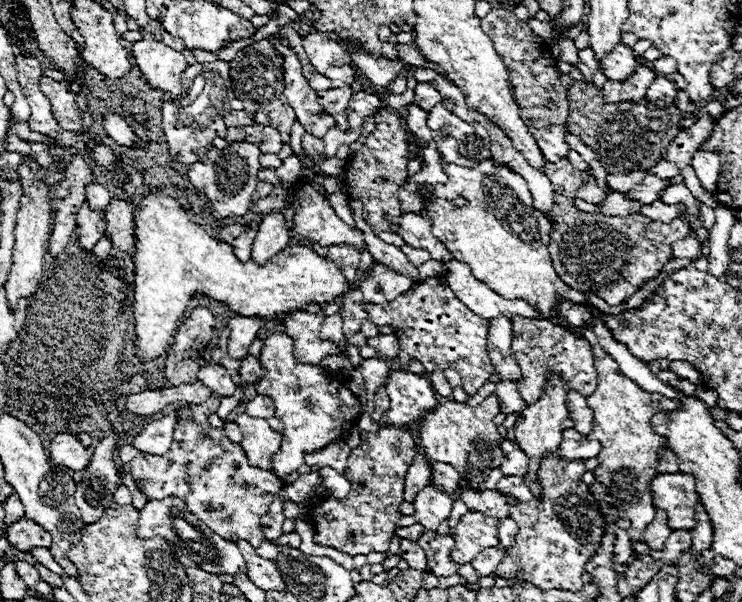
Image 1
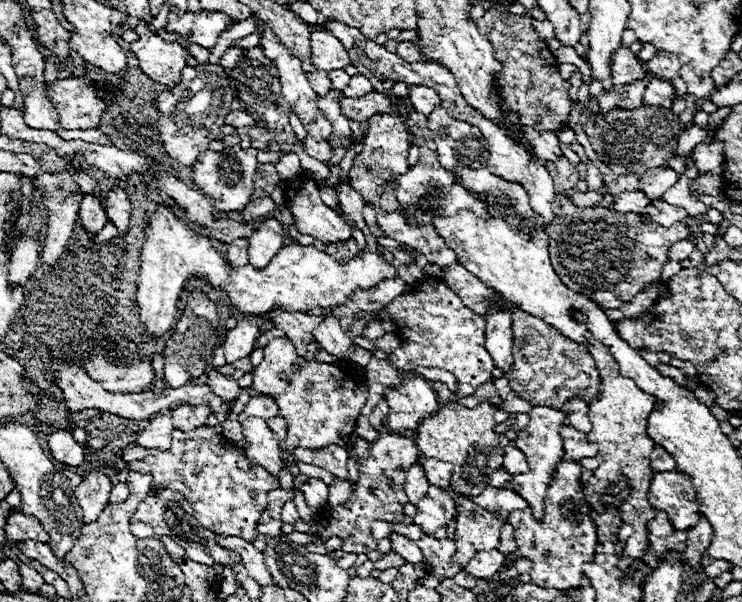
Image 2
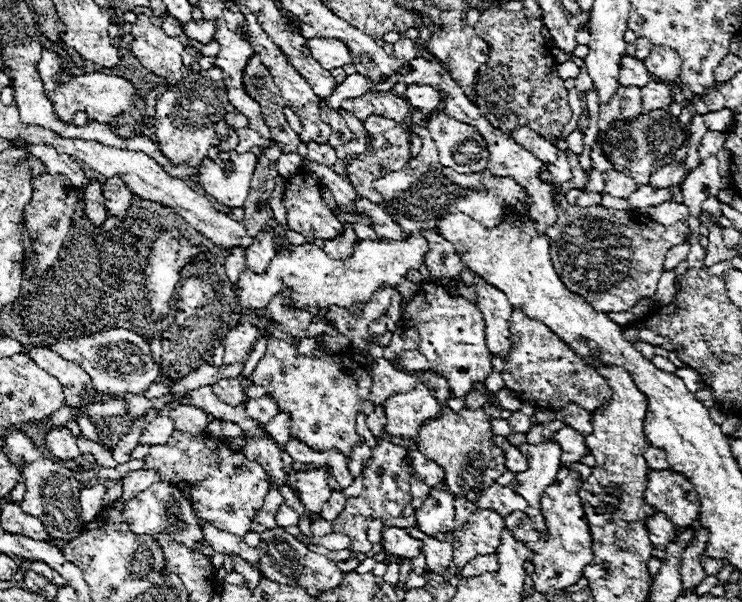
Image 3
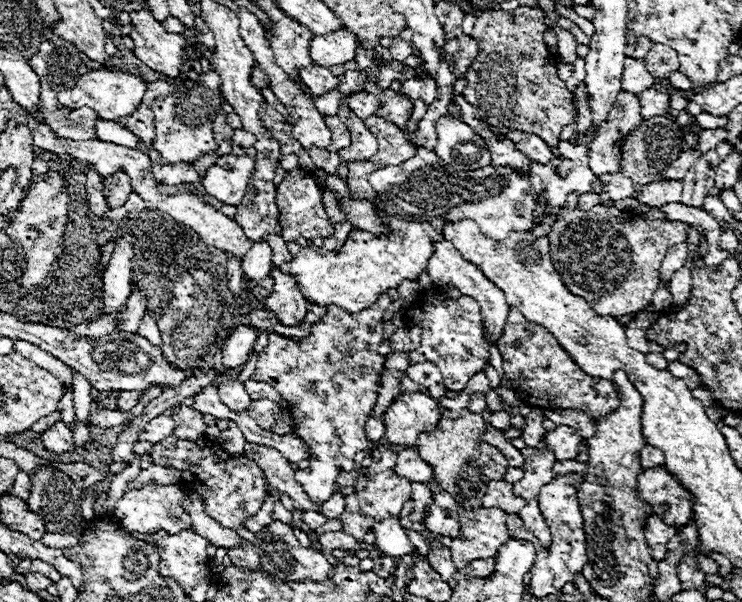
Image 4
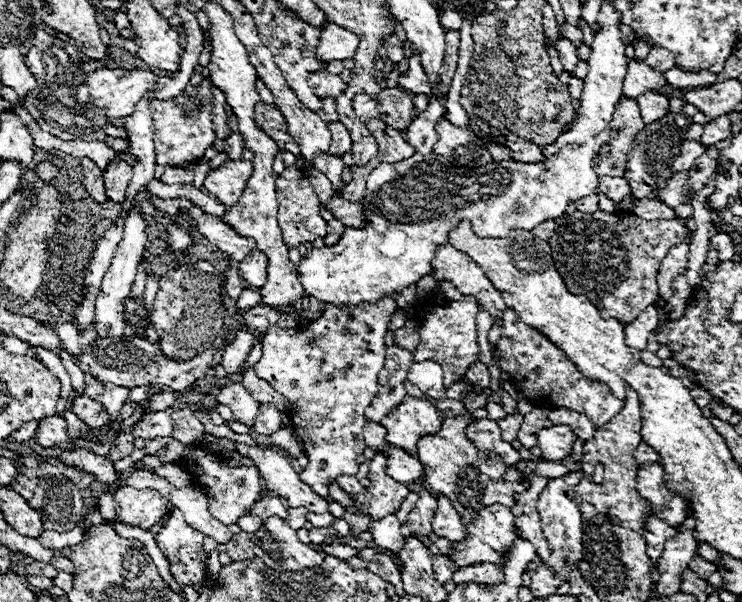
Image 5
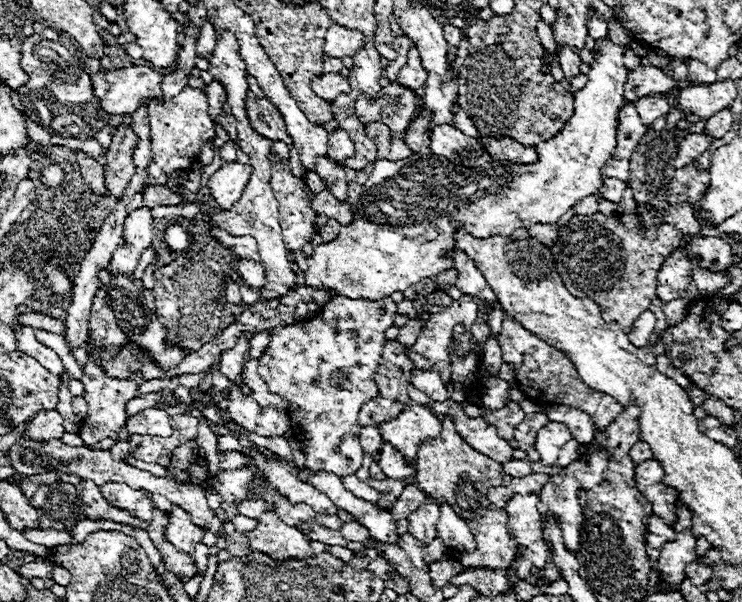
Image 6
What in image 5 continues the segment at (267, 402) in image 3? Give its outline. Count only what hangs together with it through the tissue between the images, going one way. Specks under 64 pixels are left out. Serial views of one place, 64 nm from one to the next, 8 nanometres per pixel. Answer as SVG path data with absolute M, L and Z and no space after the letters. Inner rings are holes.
M260 404L258 408L258 416L256 416L256 424L254 424L256 432L260 434L274 434L282 428L282 420L280 420L280 410L274 404Z

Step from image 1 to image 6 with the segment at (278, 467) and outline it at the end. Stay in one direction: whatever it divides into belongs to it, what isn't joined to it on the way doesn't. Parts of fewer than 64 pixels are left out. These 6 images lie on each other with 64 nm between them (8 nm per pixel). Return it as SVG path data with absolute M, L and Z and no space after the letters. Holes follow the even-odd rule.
M388 296L388 300L332 300L332 302L326 302L322 306L322 310L312 318L312 320L304 320L304 322L298 322L294 326L278 326L278 328L272 328L270 330L270 338L268 338L268 348L264 350L264 354L260 356L258 360L258 374L262 376L262 380L268 384L268 390L286 398L290 402L290 408L288 408L288 416L292 420L292 426L296 428L294 430L294 436L296 440L304 446L302 450L306 452L306 468L310 472L332 472L336 476L348 476L348 474L356 474L356 470L362 466L362 446L360 446L360 424L358 424L358 414L360 414L360 408L364 402L376 398L376 392L378 392L378 386L374 382L374 374L376 370L380 368L380 352L386 344L386 338L384 338L384 332L392 326L392 318L396 316L396 302Z

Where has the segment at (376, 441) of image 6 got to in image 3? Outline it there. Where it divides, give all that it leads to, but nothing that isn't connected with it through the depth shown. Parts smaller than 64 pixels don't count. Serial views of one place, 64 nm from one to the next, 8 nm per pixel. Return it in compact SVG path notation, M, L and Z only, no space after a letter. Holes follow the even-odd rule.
M376 406L376 408L368 414L366 424L368 424L370 432L372 432L376 438L384 436L384 424L386 424L386 412L384 412L384 408L382 408L382 406Z

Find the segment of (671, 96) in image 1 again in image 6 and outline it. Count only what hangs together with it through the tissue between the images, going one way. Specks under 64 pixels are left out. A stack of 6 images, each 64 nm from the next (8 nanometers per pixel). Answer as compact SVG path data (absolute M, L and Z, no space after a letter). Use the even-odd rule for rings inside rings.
M644 96L636 100L636 110L638 110L642 124L650 126L656 118L670 112L670 104L664 100L664 96Z

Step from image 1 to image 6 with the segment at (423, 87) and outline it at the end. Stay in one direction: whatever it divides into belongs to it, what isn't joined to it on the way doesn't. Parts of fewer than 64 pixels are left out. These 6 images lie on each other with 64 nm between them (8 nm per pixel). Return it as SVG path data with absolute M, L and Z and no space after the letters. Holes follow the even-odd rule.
M412 48L408 52L408 62L402 66L402 70L398 74L398 82L404 84L410 90L426 86L426 72L424 72L424 68L420 64L420 56L418 56L416 48Z

